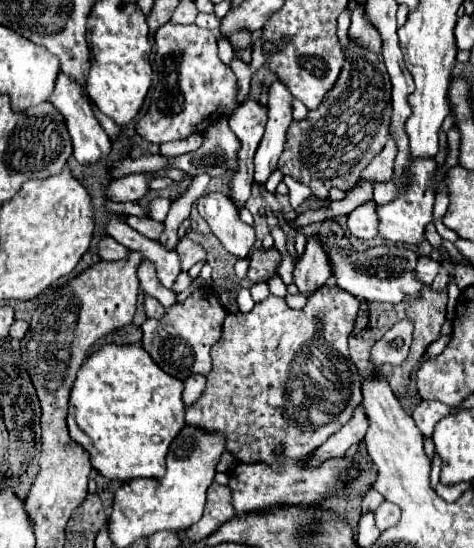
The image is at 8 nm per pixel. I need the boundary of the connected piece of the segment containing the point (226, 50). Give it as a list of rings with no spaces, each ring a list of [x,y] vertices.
[[[218,41],[218,57],[224,65],[230,65],[230,61],[234,59],[234,51],[230,41]]]

